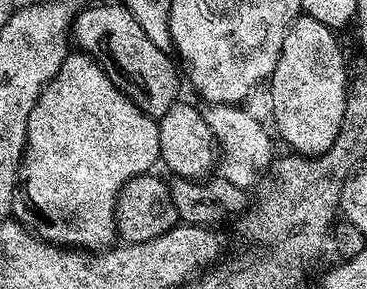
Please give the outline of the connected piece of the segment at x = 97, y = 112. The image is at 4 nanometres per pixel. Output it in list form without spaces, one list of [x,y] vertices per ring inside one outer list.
[[[70,54],[62,62],[58,74],[42,90],[34,110],[30,110],[30,122],[28,123],[28,141],[24,143],[24,159],[18,173],[22,181],[22,192],[28,195],[28,200],[32,203],[32,208],[44,219],[45,241],[57,246],[74,248],[77,250],[87,250],[90,252],[103,252],[105,248],[113,247],[117,243],[116,235],[116,199],[120,197],[120,192],[130,182],[130,178],[143,176],[151,173],[155,164],[160,160],[160,143],[158,142],[158,123],[148,113],[140,109],[140,105],[135,100],[124,96],[108,81],[108,76],[96,65],[97,61],[87,54]]]

